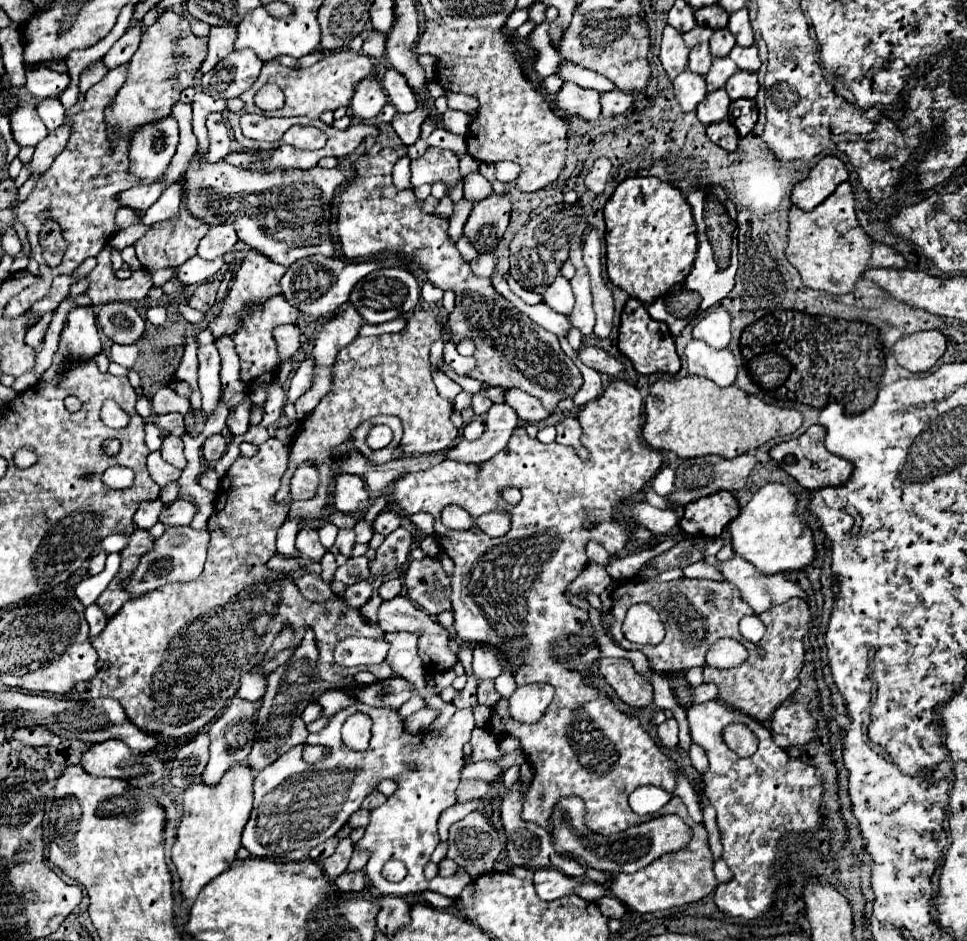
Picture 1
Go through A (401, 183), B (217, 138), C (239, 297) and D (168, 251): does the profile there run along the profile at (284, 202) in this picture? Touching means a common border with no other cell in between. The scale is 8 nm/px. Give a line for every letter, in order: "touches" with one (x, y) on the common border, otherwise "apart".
A: apart
B: touches (214, 162)
C: touches (268, 258)
D: touches (195, 215)

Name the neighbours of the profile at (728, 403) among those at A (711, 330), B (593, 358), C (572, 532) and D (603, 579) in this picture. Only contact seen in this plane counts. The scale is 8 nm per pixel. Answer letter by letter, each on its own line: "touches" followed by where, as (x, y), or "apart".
A: apart
B: apart
C: touches (643, 427)
D: apart

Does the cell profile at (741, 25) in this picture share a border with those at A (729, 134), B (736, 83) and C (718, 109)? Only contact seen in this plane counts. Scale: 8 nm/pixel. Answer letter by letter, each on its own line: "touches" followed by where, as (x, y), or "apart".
A: apart
B: apart
C: apart

